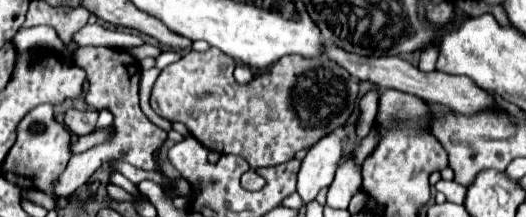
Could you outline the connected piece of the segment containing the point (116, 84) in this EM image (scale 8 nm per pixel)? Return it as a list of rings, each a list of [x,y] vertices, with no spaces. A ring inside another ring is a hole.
[[[85,46],[79,48],[77,54],[73,54],[73,60],[79,62],[79,66],[85,66],[87,74],[89,74],[89,88],[85,94],[87,104],[95,106],[97,110],[101,108],[109,108],[115,116],[113,126],[115,126],[115,136],[113,142],[105,142],[101,146],[95,146],[83,154],[75,154],[69,160],[69,166],[65,170],[65,174],[61,176],[61,182],[57,184],[57,194],[69,196],[73,194],[79,186],[87,184],[87,180],[91,178],[91,174],[105,162],[109,162],[111,158],[129,162],[141,170],[155,170],[155,162],[153,162],[153,152],[165,142],[167,132],[157,128],[139,108],[139,94],[137,94],[137,86],[139,86],[139,74],[141,74],[141,64],[129,56],[127,52],[121,52],[119,48],[93,48],[93,46]]]

